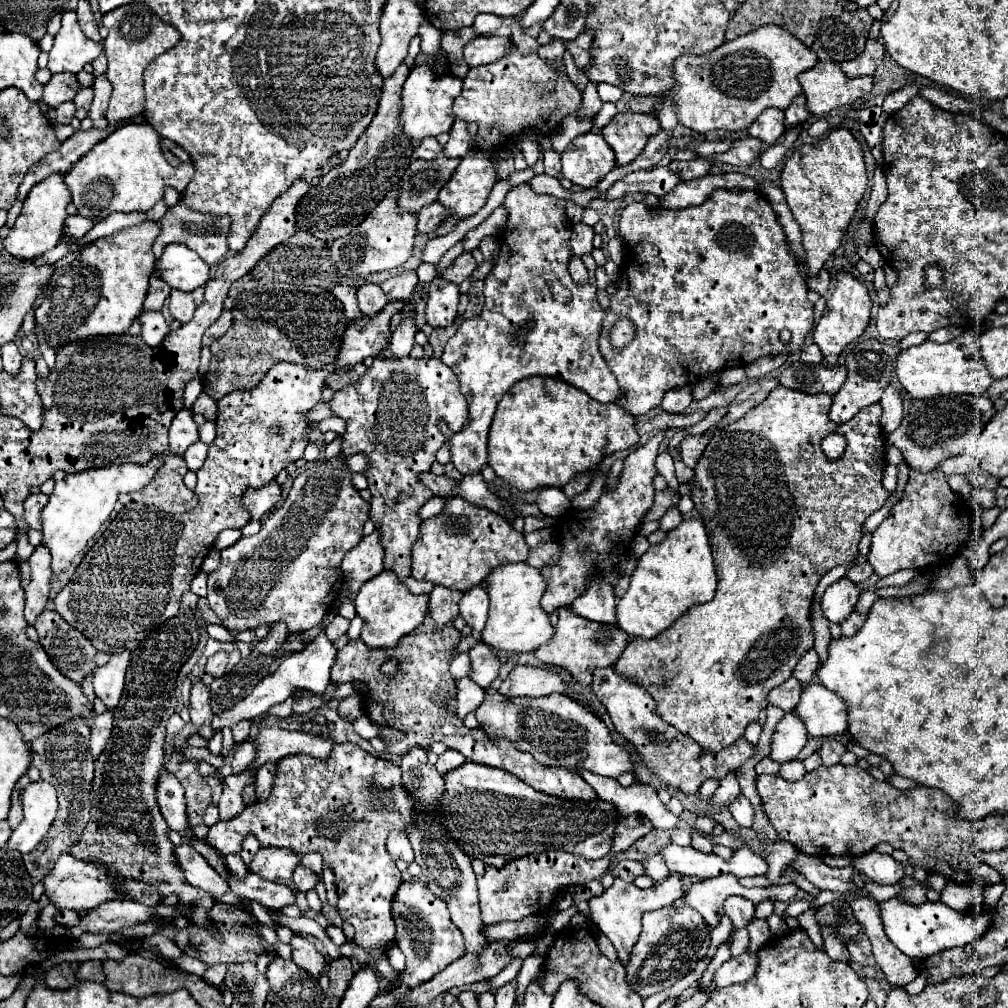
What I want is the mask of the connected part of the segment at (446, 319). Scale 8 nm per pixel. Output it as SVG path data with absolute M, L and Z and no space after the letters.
M434 278L428 286L426 322L432 328L450 326L456 320L456 308L458 308L458 286L444 278Z

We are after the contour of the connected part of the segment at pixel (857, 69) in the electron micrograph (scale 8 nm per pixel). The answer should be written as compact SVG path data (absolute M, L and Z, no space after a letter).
M868 38L864 52L858 58L854 58L854 60L842 62L840 68L844 70L844 74L848 78L860 78L860 76L874 74L876 68L878 68L878 64L882 62L882 58L884 58L884 46L882 46L882 42Z

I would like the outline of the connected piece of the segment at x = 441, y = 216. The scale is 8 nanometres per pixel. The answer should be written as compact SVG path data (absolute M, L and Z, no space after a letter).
M428 204L418 212L418 232L436 232L444 222L448 220L448 208L442 208L442 204Z

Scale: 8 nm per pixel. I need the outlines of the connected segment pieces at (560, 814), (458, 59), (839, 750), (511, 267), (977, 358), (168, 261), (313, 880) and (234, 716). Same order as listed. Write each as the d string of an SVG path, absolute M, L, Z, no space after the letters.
M466 762L454 772L444 774L446 792L444 792L444 822L452 838L468 852L470 858L480 858L486 866L502 868L514 858L520 858L530 852L544 850L564 850L572 854L582 854L586 858L604 858L612 848L612 838L616 834L616 826L620 824L620 814L612 802L604 802L594 798L590 802L584 800L564 800L544 792L534 790L524 784L520 778L504 772L500 768L488 768L484 764Z
M462 28L462 30L452 30L452 32L442 32L442 40L440 40L440 52L448 58L450 62L450 72L454 72L458 78L464 78L466 72L470 70L470 66L464 62L462 50L464 46L476 38L476 30L474 28Z
M826 740L824 746L822 746L822 750L820 750L818 754L822 756L822 764L824 764L824 766L834 766L834 764L840 762L840 758L842 758L844 752L846 752L846 750L844 750L844 746L842 746L840 742L836 742L836 740Z
M520 184L508 192L504 200L504 208L508 210L508 232L500 244L500 254L484 280L484 310L480 316L464 320L456 334L446 342L442 362L454 370L460 382L460 392L468 400L468 422L464 428L450 436L450 452L452 462L462 474L480 472L486 464L488 456L488 430L496 412L498 402L522 378L528 376L552 376L560 378L580 390L584 390L594 400L608 404L616 402L620 396L620 386L616 384L616 376L608 368L608 362L598 350L600 328L604 320L604 310L596 300L596 262L592 256L582 256L584 266L588 270L588 284L578 286L568 274L568 262L572 258L570 246L570 224L566 218L566 204L548 194L536 194L528 184Z
M978 325L946 344L926 340L920 346L912 346L900 352L896 362L896 374L904 390L910 392L914 398L934 398L944 394L986 396L986 390L990 388L994 378L990 376L978 348L978 334L983 330L983 327Z
M182 244L166 246L162 258L156 260L156 270L172 288L184 292L192 292L204 286L210 278L210 266L200 260L196 252Z
M298 864L296 866L296 872L292 876L292 882L294 882L294 888L296 892L308 892L312 890L316 884L318 884L318 876L312 872L312 868L304 866L304 864Z
M322 630L318 634L318 638L312 644L308 644L302 652L294 652L292 656L284 658L280 662L278 670L272 672L272 674L268 674L264 680L260 680L258 686L252 690L252 694L248 694L244 700L240 700L240 704L236 704L234 708L230 708L228 712L214 714L214 718L212 718L212 730L228 728L228 726L232 726L232 724L236 724L240 720L252 720L254 716L268 712L270 706L274 706L278 702L284 702L290 696L290 692L296 690L296 688L308 690L308 692L314 692L314 694L322 694L328 688L330 668L334 664L334 658L336 658L336 648L328 640L325 630Z

